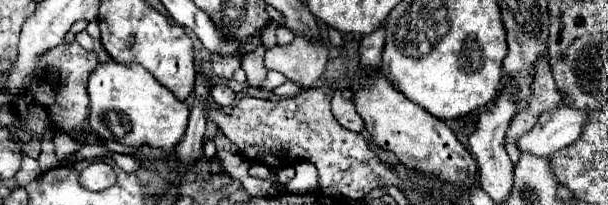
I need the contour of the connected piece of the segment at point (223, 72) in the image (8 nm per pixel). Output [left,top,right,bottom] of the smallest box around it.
[211,54,241,80]

